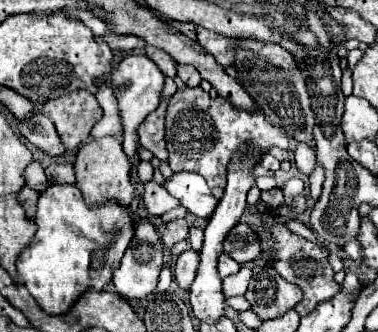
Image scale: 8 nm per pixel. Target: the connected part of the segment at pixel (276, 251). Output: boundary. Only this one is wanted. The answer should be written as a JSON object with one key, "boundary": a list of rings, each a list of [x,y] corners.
{"boundary":[[[258,202],[258,214],[262,218],[262,224],[268,228],[268,232],[272,234],[274,238],[274,244],[270,248],[270,266],[274,266],[274,270],[288,282],[296,284],[302,288],[304,292],[304,298],[294,306],[294,310],[300,314],[300,316],[306,316],[310,314],[318,302],[324,302],[324,300],[330,300],[338,290],[340,286],[334,282],[334,270],[328,262],[328,256],[326,256],[326,246],[322,244],[314,244],[294,232],[290,232],[286,228],[286,224],[282,222],[276,222],[274,218],[274,212],[272,208],[266,204],[266,202]]]}

